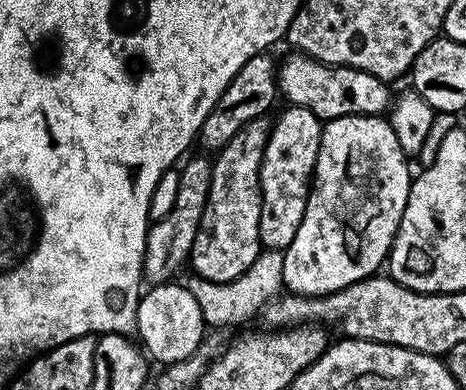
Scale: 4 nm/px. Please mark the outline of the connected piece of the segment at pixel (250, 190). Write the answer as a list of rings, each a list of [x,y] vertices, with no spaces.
[[[265,117],[242,125],[242,129],[238,129],[238,133],[234,133],[234,137],[230,137],[228,144],[215,156],[210,193],[190,256],[192,271],[206,281],[226,283],[239,279],[261,253],[260,170],[272,124],[273,120]]]

